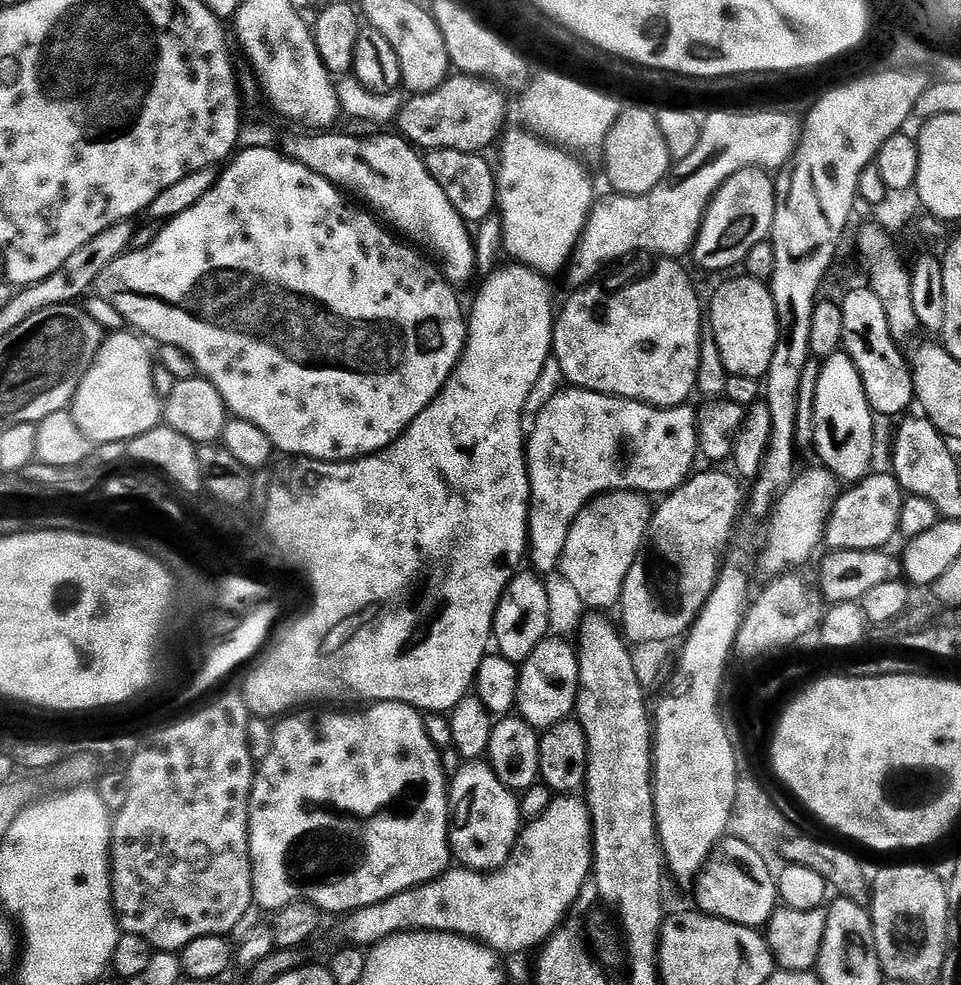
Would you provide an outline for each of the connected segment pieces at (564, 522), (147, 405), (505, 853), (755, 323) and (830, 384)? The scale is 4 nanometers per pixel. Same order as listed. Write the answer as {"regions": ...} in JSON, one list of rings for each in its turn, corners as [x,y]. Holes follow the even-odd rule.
{"regions":[[[[565,387],[565,392],[556,392],[544,404],[536,425],[530,428],[526,440],[526,463],[528,466],[528,487],[530,507],[528,509],[528,547],[530,560],[540,572],[555,573],[570,534],[570,526],[576,515],[591,504],[597,496],[613,491],[614,463],[612,464],[612,411],[606,406],[605,392],[591,392],[588,388]]],[[[121,330],[105,335],[104,345],[101,348],[99,345],[95,349],[90,363],[83,369],[75,385],[70,401],[70,411],[74,422],[78,422],[78,430],[82,430],[82,434],[86,434],[86,438],[92,441],[93,445],[123,445],[127,441],[138,438],[138,434],[146,434],[146,430],[155,428],[161,423],[162,400],[161,397],[156,397],[152,382],[154,356],[150,348],[148,352],[147,346],[135,335],[139,336],[132,330]]],[[[464,762],[459,766],[456,777],[453,780],[451,777],[448,790],[448,847],[457,865],[487,874],[503,866],[511,856],[522,827],[522,808],[508,808],[510,802],[518,798],[510,798],[510,794],[506,794],[507,787],[492,773],[490,764]],[[468,786],[476,786],[476,796],[456,794],[468,792],[464,790]]],[[[744,276],[741,280],[728,280],[712,296],[712,309],[706,316],[712,319],[714,345],[721,355],[729,376],[742,375],[760,380],[767,377],[775,348],[782,339],[782,329],[776,313],[772,289],[760,280]]],[[[846,354],[829,355],[816,372],[816,394],[810,407],[816,411],[816,452],[820,460],[837,476],[837,481],[859,482],[873,471],[872,455],[876,452],[876,424],[872,407],[864,393],[862,380],[856,367]]]]}

